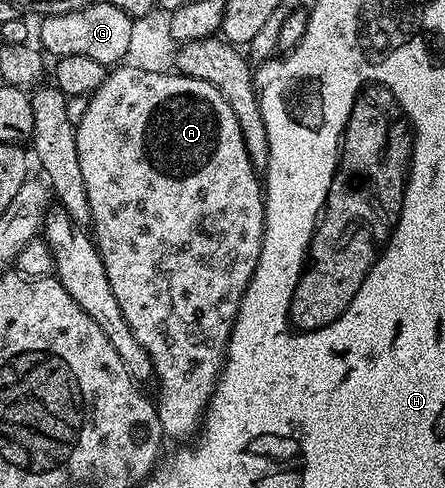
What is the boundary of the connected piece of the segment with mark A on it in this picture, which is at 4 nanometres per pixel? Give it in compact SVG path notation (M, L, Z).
M123 63L112 68L101 83L101 87L97 87L95 92L86 98L87 106L84 107L80 117L78 114L75 125L77 163L81 165L81 179L85 181L85 195L89 199L91 212L89 229L101 255L105 275L109 275L109 287L113 287L113 299L117 299L117 307L121 307L121 315L125 315L125 323L129 323L137 343L145 347L155 368L155 377L157 382L159 381L157 408L161 427L168 438L187 436L190 438L200 428L203 414L207 412L207 403L211 400L215 382L223 370L223 359L227 356L227 340L231 338L231 328L239 313L239 304L257 267L257 259L261 255L265 189L261 184L260 174L251 165L249 151L245 151L241 123L237 121L237 115L233 107L229 107L225 95L221 95L221 91L217 91L213 83L205 83L205 79L186 77L178 71L154 73L151 69L138 69L135 65L127 64Z

